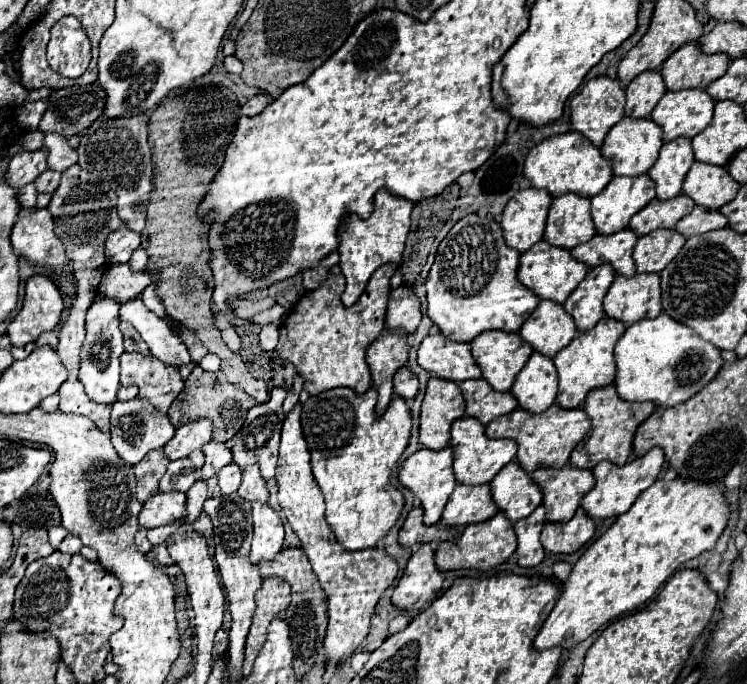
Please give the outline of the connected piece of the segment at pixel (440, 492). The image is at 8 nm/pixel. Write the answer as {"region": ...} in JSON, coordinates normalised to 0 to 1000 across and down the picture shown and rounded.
{"region":[[[602,651],[581,659],[581,656],[560,656],[554,665],[549,665],[533,692],[533,700],[541,712],[546,712],[565,735],[568,741],[568,762],[570,768],[581,768],[589,762],[589,753],[594,747],[594,738],[602,727],[602,721],[608,718],[608,712],[613,709],[608,700],[608,686],[605,686],[605,659]]]}

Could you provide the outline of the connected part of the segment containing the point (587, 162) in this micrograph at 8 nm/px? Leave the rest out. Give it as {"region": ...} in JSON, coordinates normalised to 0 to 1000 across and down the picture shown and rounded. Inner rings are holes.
{"region":[[[760,192],[752,197],[742,197],[736,203],[728,203],[715,218],[710,218],[701,238],[701,256],[712,265],[712,273],[734,276],[739,288],[750,288],[755,282],[795,288],[819,262],[819,238],[806,227],[806,221],[798,212],[793,212],[774,192]]]}

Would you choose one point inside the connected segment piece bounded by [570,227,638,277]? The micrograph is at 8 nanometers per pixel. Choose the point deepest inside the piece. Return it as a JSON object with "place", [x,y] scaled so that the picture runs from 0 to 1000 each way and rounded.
{"place":[825,364]}

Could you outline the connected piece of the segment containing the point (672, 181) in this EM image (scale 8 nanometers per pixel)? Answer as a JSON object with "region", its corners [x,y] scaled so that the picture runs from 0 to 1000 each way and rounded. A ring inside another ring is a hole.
{"region":[[[902,203],[889,209],[884,218],[881,235],[867,250],[870,262],[878,268],[878,288],[897,291],[910,285],[913,265],[929,238],[929,224],[924,203]]]}

